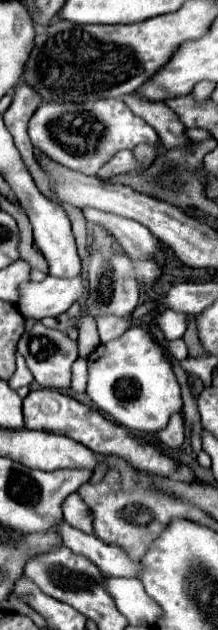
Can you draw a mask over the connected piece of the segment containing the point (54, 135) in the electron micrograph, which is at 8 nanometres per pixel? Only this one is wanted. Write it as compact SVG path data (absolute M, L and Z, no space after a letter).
M119 98L83 104L41 104L29 122L29 138L35 150L47 154L57 164L91 176L97 174L97 170L123 148L135 148L141 142L155 144L155 132L149 124L135 116Z

